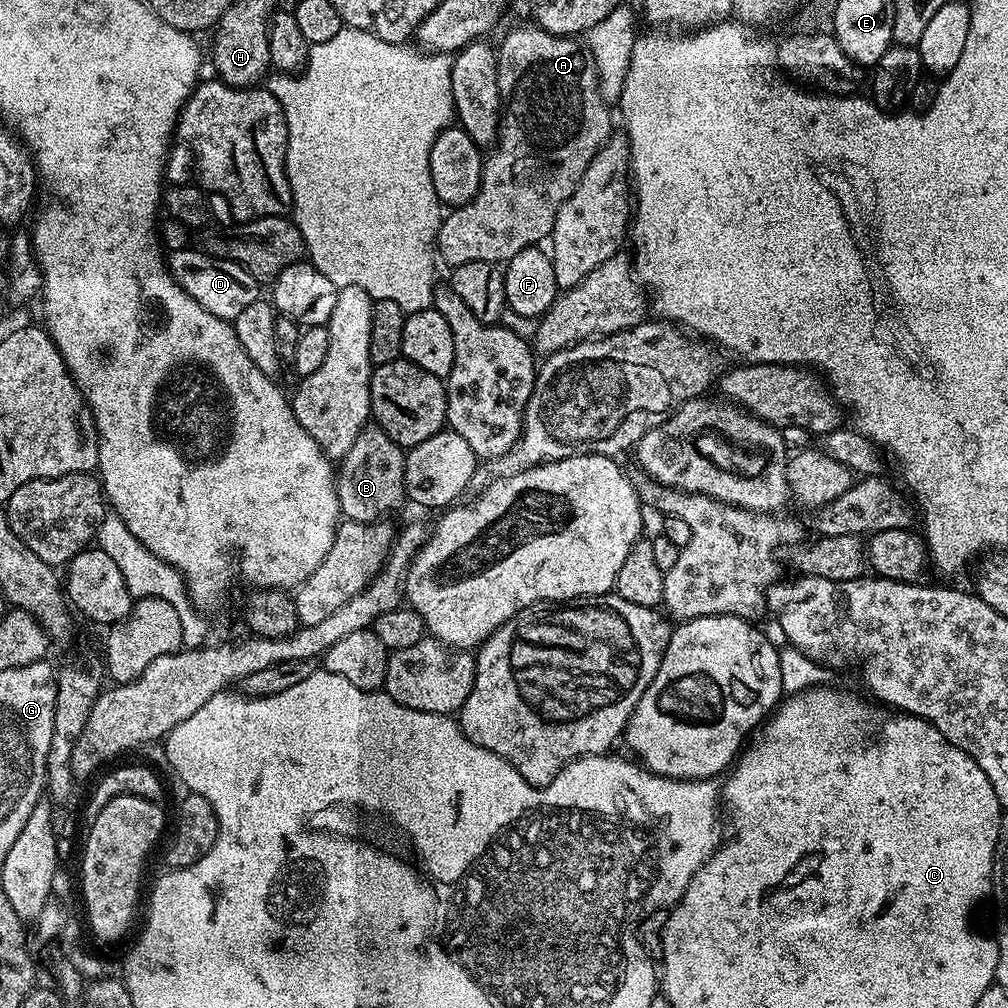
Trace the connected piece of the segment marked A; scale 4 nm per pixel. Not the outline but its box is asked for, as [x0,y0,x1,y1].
[434,26,614,266]

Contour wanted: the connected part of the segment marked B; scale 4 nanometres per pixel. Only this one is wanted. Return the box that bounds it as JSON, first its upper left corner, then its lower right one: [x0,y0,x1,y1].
[336,426,406,522]

